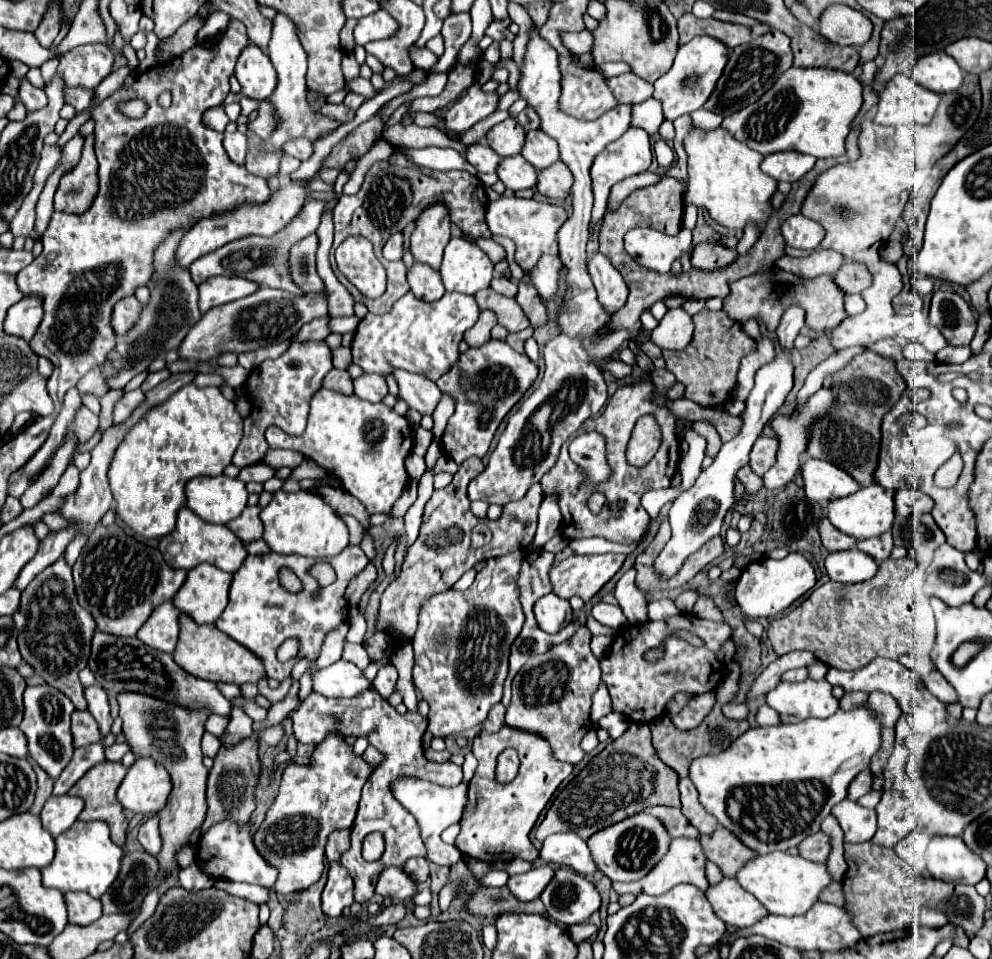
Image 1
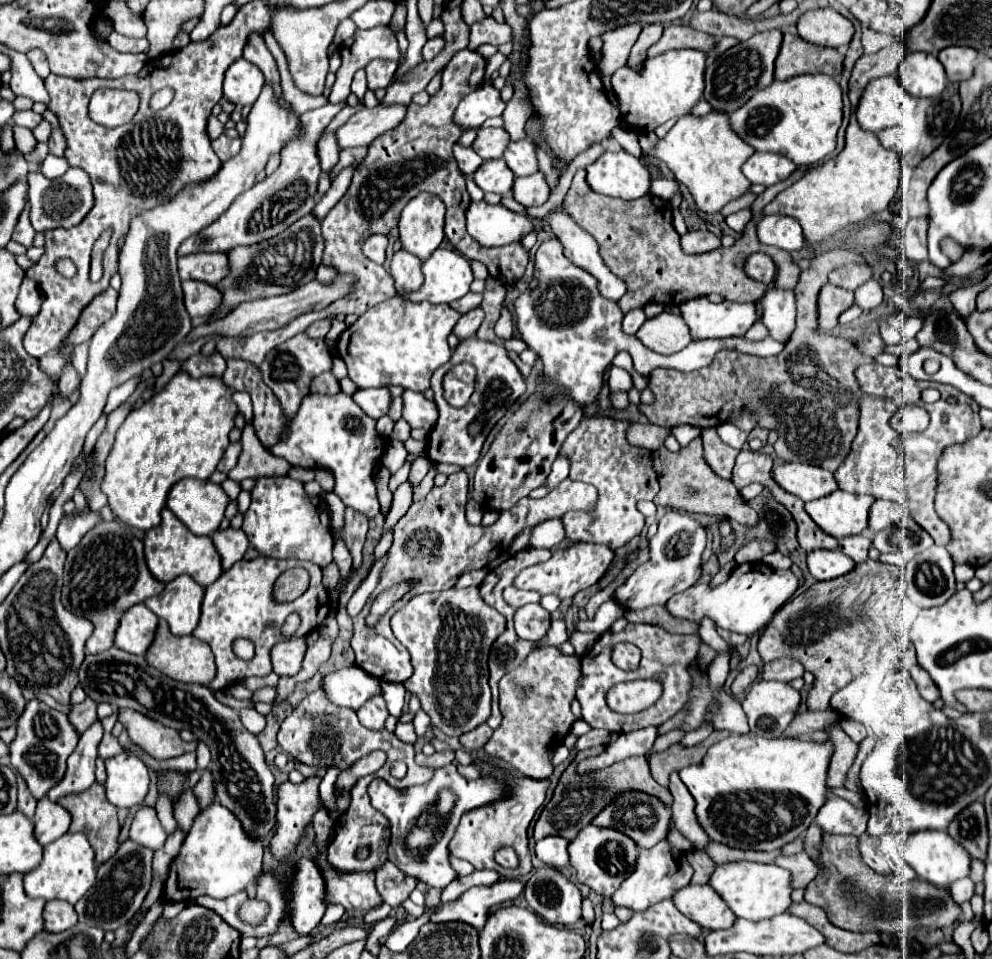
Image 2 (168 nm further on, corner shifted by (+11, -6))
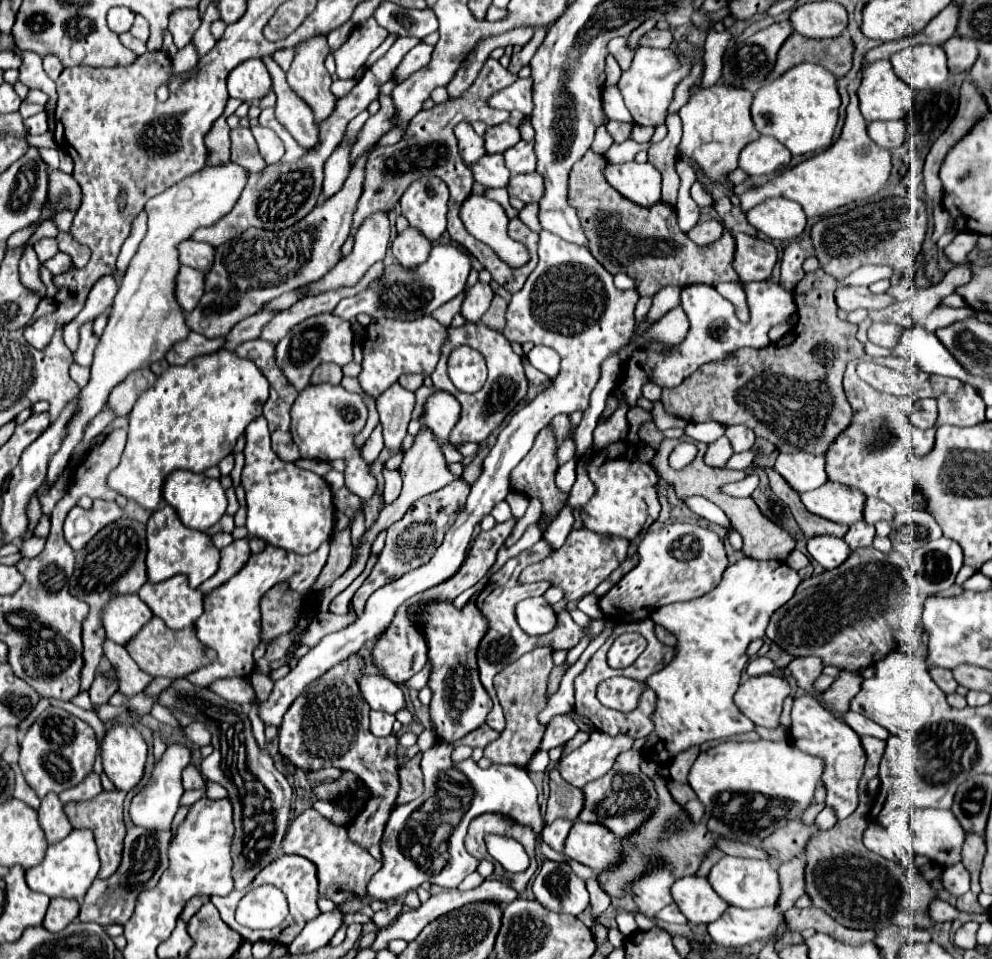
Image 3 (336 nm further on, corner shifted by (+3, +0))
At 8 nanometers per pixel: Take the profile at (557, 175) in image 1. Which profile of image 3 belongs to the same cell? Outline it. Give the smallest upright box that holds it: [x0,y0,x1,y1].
[508,171,542,203]

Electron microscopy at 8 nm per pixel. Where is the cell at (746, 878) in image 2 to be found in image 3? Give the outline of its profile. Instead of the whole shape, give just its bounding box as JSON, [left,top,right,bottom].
[706,855,780,909]

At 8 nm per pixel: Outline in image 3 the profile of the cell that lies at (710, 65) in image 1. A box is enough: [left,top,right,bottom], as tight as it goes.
[618,47,692,125]

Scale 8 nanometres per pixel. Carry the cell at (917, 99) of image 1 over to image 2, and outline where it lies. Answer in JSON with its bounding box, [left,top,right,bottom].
[856,75,918,133]

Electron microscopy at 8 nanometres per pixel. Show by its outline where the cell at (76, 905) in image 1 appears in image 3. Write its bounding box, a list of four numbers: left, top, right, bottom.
[44,897,78,933]

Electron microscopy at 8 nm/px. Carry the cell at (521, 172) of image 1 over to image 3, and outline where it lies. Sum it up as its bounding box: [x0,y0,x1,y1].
[470,155,510,189]

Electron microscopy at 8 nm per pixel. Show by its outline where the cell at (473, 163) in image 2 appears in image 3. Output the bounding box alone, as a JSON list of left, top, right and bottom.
[454,123,486,165]

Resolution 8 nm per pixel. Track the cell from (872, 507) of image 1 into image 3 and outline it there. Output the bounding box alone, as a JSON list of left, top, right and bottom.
[800,481,866,525]

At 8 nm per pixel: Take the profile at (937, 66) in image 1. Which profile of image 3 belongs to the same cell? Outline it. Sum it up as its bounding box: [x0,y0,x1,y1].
[890,45,948,89]

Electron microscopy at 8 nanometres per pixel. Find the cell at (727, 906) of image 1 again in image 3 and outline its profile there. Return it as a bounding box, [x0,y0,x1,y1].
[672,875,728,925]

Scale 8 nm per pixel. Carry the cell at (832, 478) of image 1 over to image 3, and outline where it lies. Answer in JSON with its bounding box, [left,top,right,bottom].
[774,451,828,493]

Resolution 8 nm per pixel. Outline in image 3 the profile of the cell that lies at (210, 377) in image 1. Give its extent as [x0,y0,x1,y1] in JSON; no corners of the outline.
[242,417,334,555]

